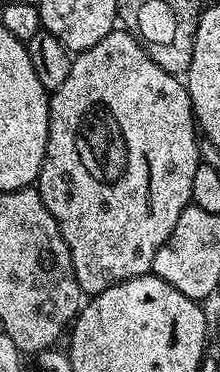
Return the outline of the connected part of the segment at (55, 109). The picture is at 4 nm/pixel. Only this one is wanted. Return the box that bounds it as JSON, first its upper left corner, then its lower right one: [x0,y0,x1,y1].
[35,31,202,295]

